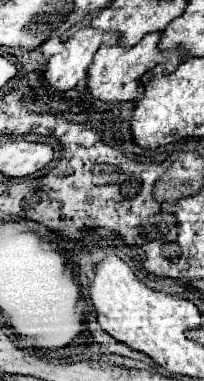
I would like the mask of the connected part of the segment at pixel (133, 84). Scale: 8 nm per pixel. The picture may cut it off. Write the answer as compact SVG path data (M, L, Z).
M152 31L148 35L144 35L144 39L134 45L134 47L122 47L122 45L102 45L96 55L94 55L94 61L92 61L92 67L88 69L88 87L92 91L92 95L96 99L102 99L102 101L128 101L128 99L138 99L142 95L142 83L140 83L140 77L150 71L152 67L156 65L162 65L164 71L168 69L176 69L182 59L184 59L184 53L180 53L182 49L178 47L176 51L174 49L158 49L158 41L160 41L160 31Z

